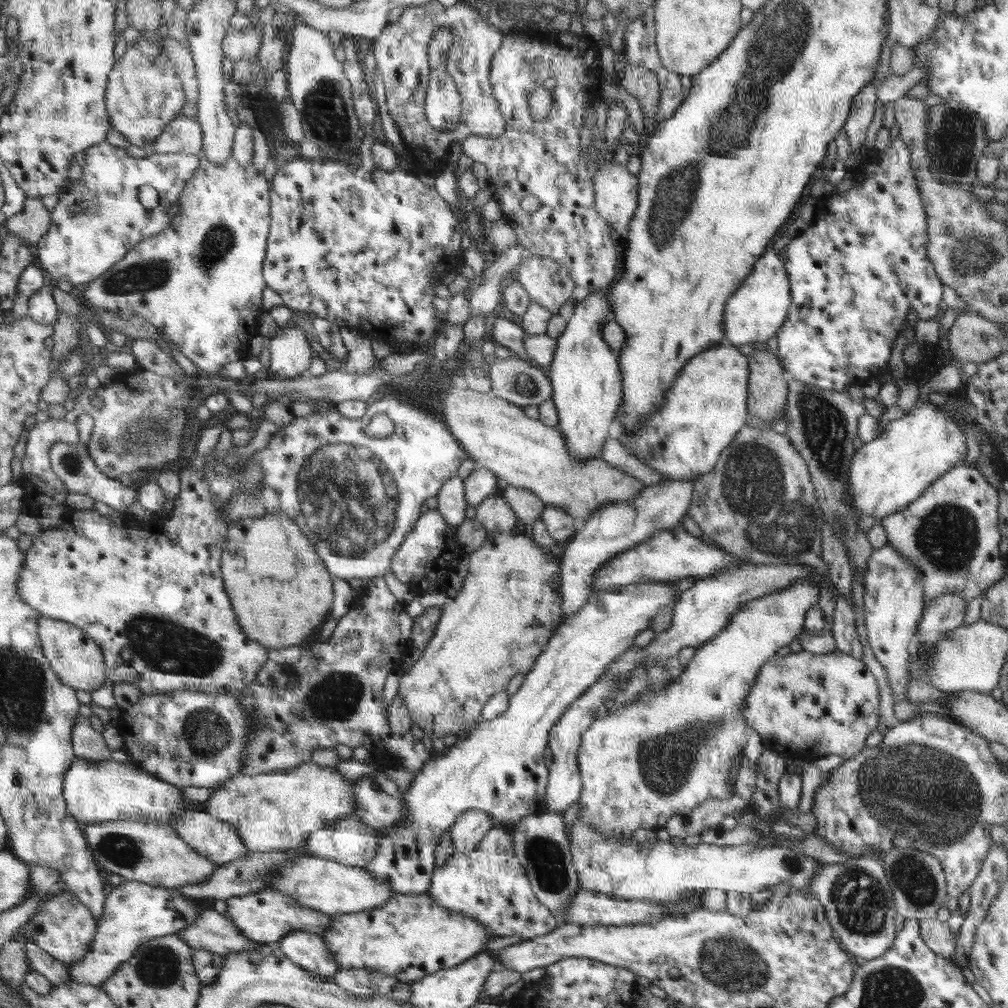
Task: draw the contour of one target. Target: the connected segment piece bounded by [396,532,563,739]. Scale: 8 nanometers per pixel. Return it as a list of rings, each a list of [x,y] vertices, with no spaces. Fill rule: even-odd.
[[[490,533],[481,547],[469,555],[469,571],[464,578],[460,592],[451,598],[441,609],[435,634],[422,658],[400,675],[396,696],[404,700],[404,706],[423,732],[430,738],[458,735],[461,730],[468,732],[477,728],[476,718],[487,705],[486,700],[497,693],[506,691],[508,683],[517,674],[525,675],[533,670],[543,653],[552,628],[561,623],[563,616],[560,598],[560,565],[556,554],[549,555],[530,540],[529,534]]]

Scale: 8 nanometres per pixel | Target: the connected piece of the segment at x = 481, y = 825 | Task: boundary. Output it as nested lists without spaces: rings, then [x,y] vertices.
[[[470,809],[461,814],[448,830],[456,853],[469,853],[478,848],[480,841],[492,828],[492,816],[483,810]]]

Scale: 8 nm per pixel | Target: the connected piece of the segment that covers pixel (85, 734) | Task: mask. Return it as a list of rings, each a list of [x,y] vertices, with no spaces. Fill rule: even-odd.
[[[86,717],[77,718],[73,729],[73,742],[76,757],[80,756],[96,762],[111,760],[111,750],[103,735],[92,729]]]

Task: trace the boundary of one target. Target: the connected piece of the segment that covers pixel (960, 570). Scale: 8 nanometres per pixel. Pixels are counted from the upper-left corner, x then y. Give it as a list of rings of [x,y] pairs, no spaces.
[[[960,462],[930,483],[930,486],[927,486],[926,490],[906,508],[879,520],[884,530],[887,530],[888,543],[903,557],[912,561],[913,565],[924,575],[925,608],[932,599],[946,593],[958,593],[968,604],[975,596],[986,592],[990,586],[1004,577],[1006,557],[1002,556],[998,549],[1001,538],[998,492],[998,489],[990,485],[977,466]]]

